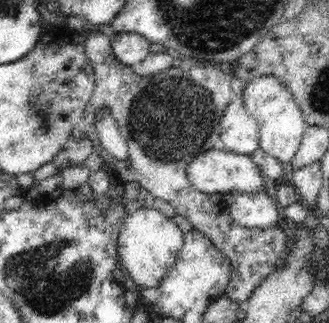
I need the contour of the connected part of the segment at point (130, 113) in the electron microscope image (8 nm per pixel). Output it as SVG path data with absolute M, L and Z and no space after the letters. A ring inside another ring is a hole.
M94 29L85 39L85 54L89 64L93 67L96 78L96 85L90 99L84 108L82 118L85 125L86 136L92 140L94 151L97 152L105 162L110 163L114 169L116 178L123 184L127 182L139 182L140 188L145 188L151 195L158 199L159 203L166 200L170 203L176 214L185 216L193 225L193 228L200 230L205 236L211 239L211 242L222 252L231 263L232 274L224 295L229 300L235 302L245 302L251 298L252 292L277 268L279 258L285 256L289 236L279 225L271 225L264 229L250 229L237 224L230 215L227 208L217 204L217 199L209 196L193 187L188 179L186 169L190 162L195 160L202 152L207 152L213 147L219 146L220 126L218 126L225 108L234 97L231 80L233 74L223 72L218 65L209 63L191 63L191 67L185 71L180 64L169 67L163 72L157 72L153 76L137 75L133 68L119 62L112 49L112 39L109 38L103 29ZM107 105L113 113L113 117L119 123L121 135L127 141L129 160L122 162L115 159L107 149L104 148L96 133L94 125L97 111Z

